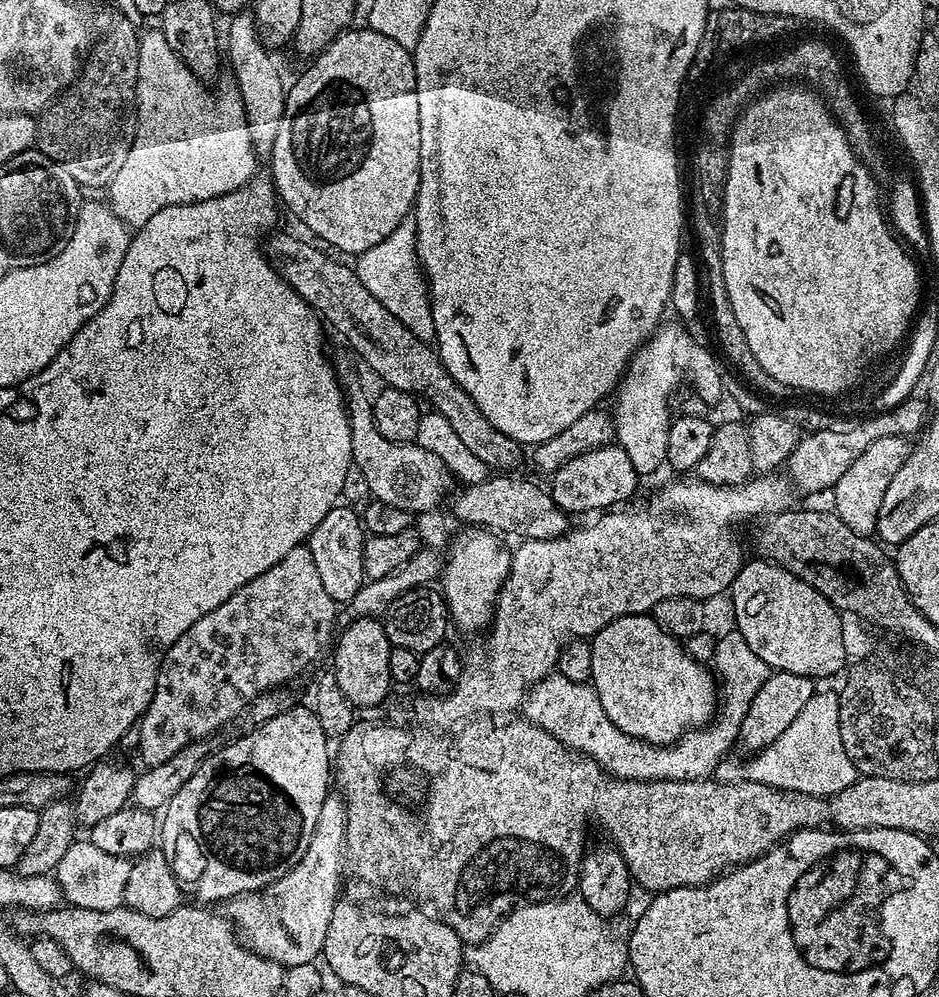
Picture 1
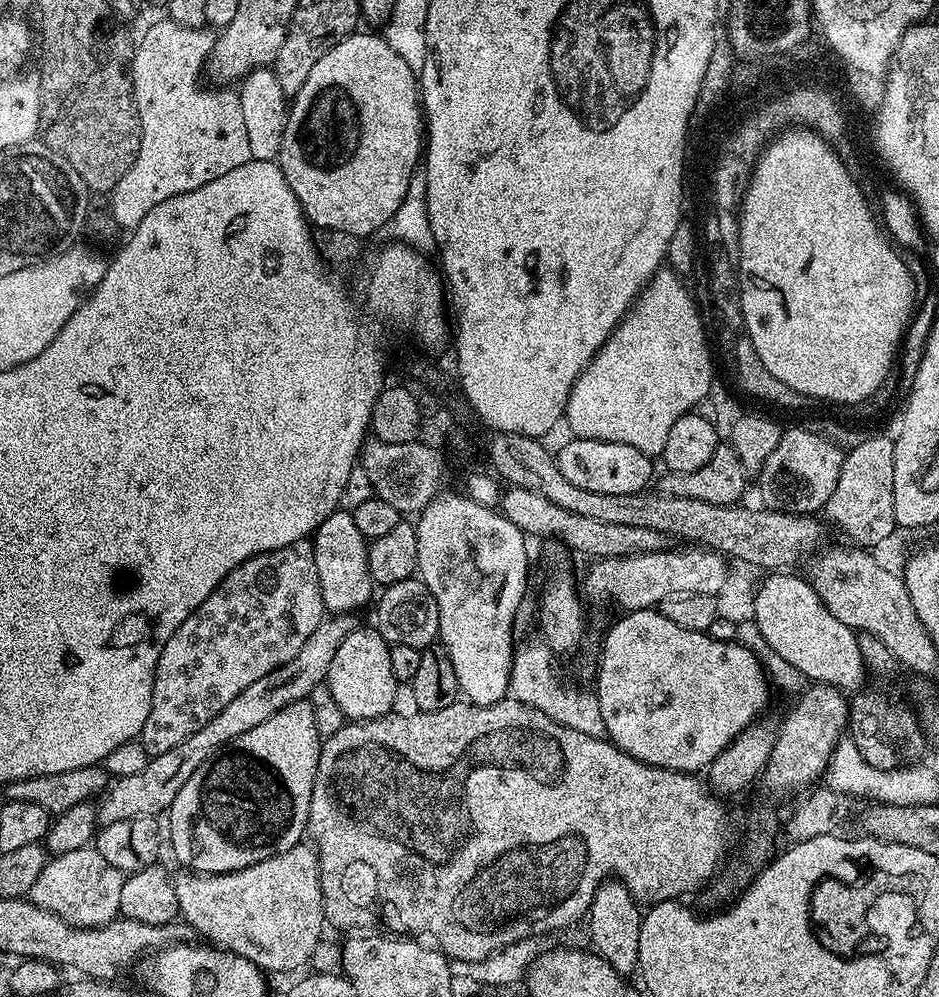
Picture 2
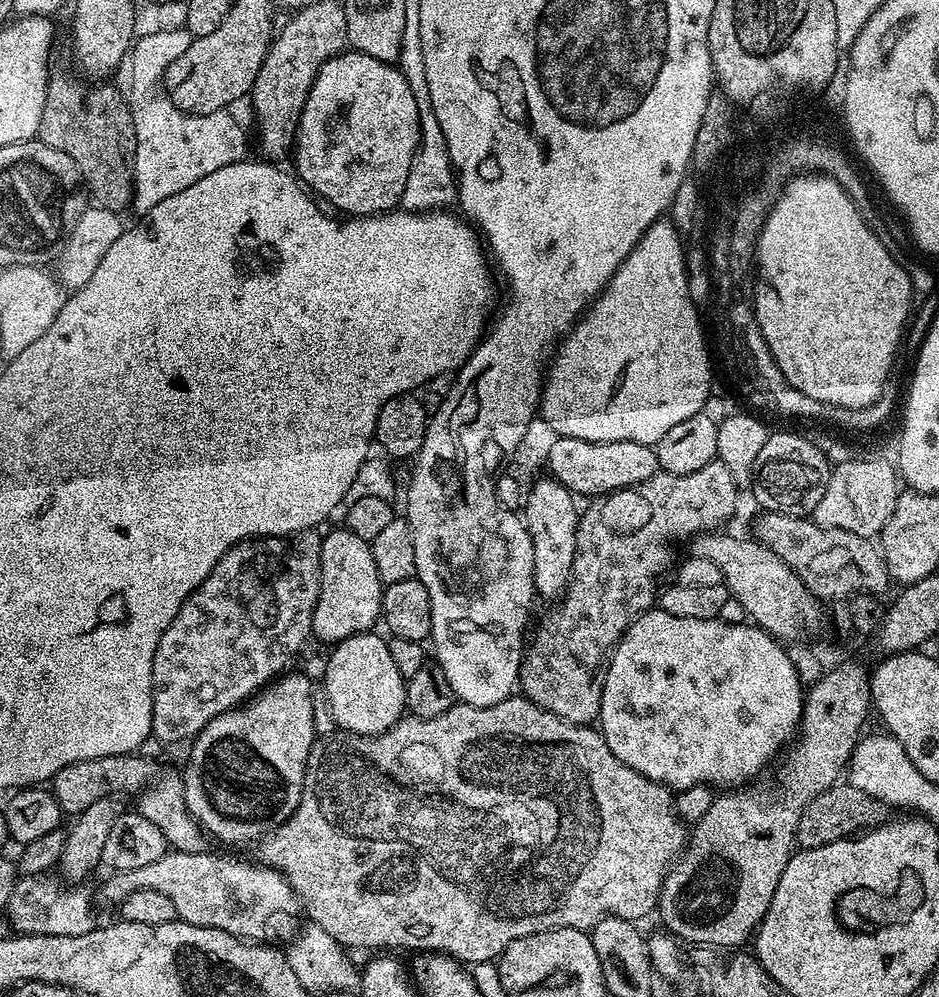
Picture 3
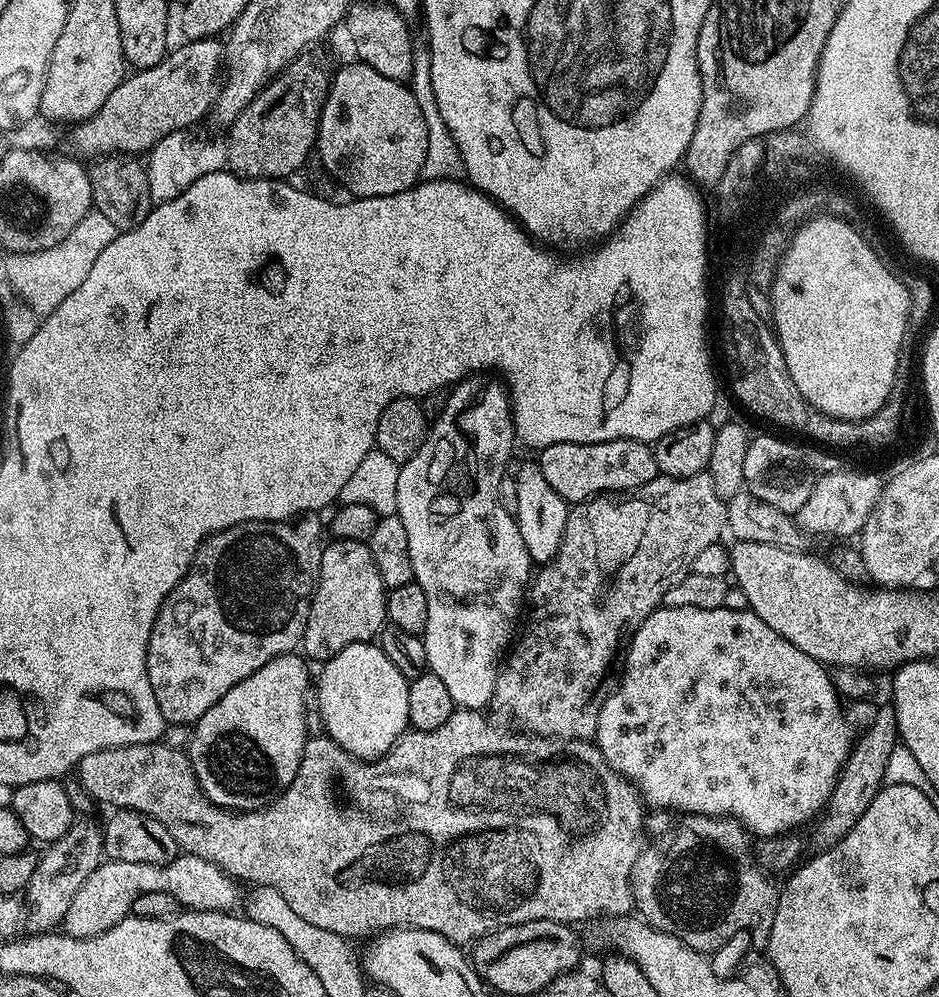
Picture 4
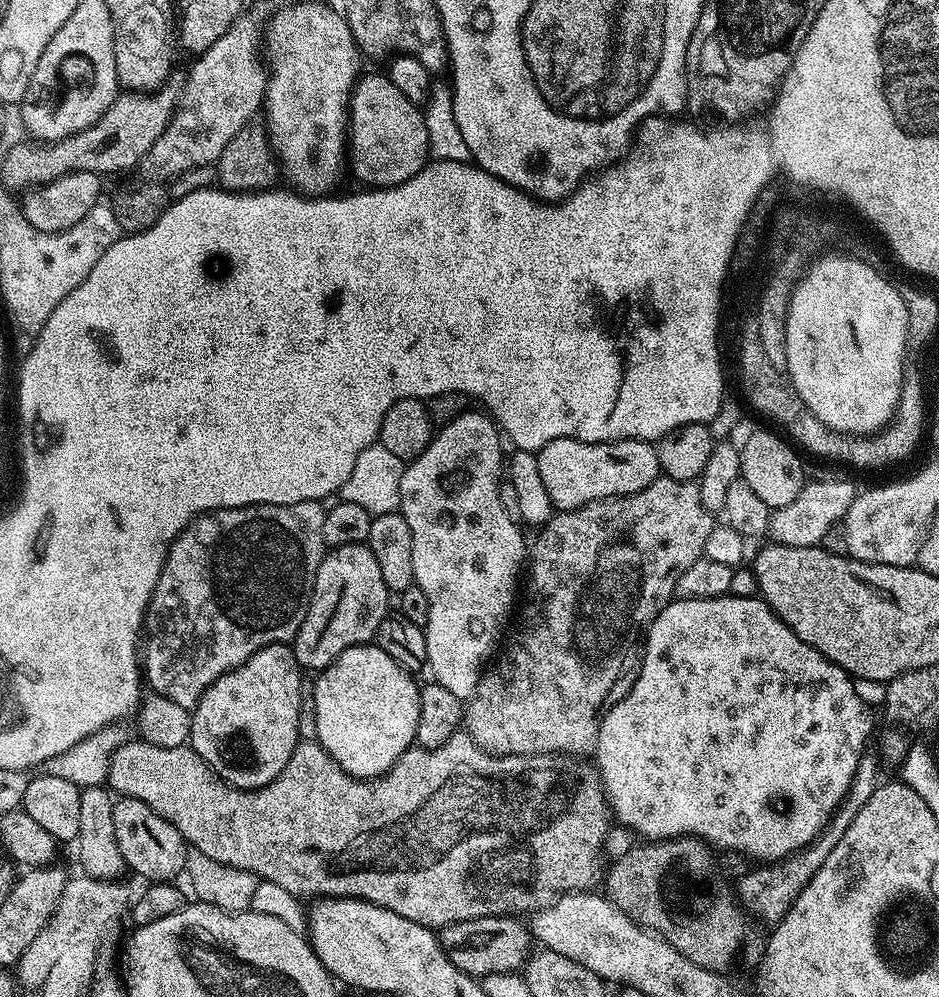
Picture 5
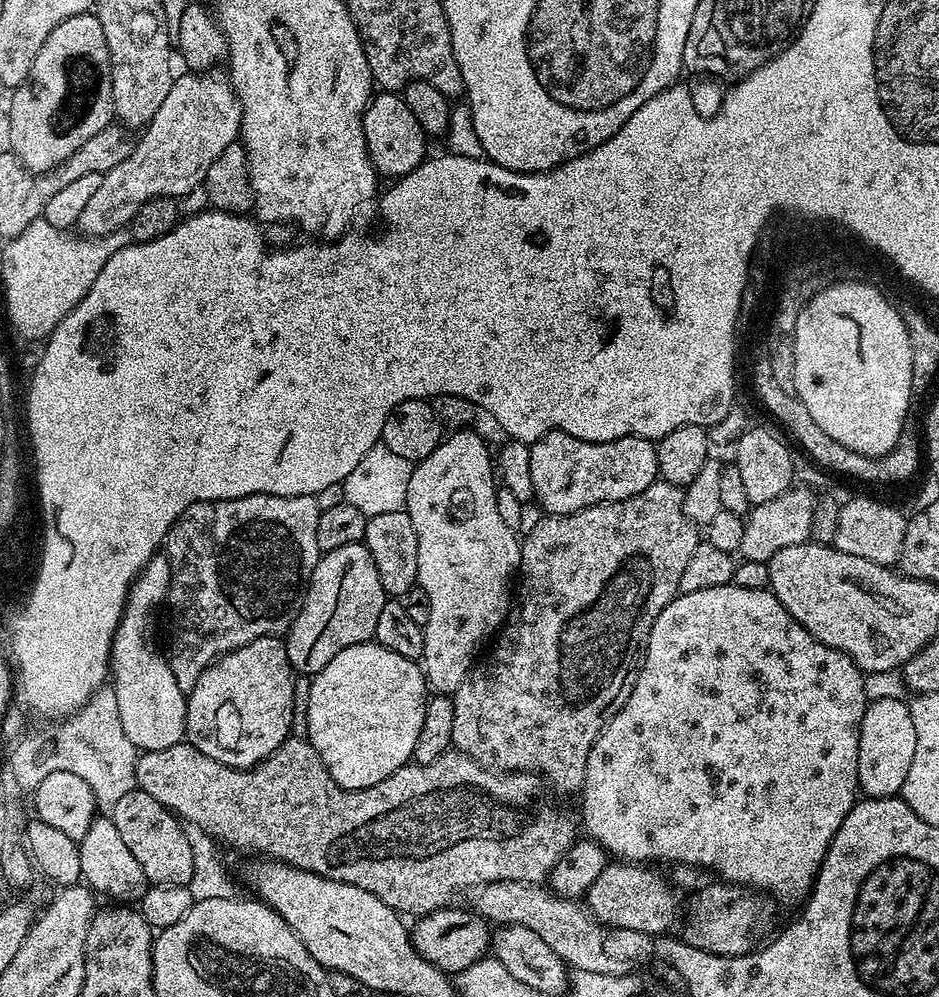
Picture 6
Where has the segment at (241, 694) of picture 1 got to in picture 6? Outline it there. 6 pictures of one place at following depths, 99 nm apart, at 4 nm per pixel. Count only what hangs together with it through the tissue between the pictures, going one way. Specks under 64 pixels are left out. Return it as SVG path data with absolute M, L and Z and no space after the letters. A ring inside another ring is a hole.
M250 494L240 498L230 498L229 500L199 500L190 506L178 517L175 524L168 529L166 537L166 555L172 581L168 587L167 607L172 607L172 624L176 627L176 633L172 636L172 652L168 656L168 664L172 668L174 678L178 686L185 694L192 691L196 685L197 678L206 671L209 664L217 656L225 652L233 652L236 648L241 648L250 643L254 638L262 636L274 636L283 633L290 623L290 609L297 603L298 589L306 574L311 574L314 566L319 562L321 553L314 550L316 548L316 530L318 528L318 518L321 509L318 506L315 496L275 496L274 494Z

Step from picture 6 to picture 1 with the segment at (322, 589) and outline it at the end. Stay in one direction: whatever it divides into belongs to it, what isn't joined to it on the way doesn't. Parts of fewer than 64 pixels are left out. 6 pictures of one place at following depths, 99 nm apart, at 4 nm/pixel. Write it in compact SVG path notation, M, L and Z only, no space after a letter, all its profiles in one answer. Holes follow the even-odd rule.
M344 507L348 508L332 508L330 514L326 514L326 518L318 522L318 526L314 526L306 541L310 554L314 554L314 567L322 577L322 587L326 589L326 594L330 594L330 598L337 602L354 598L354 594L358 594L366 579L362 566L362 550L366 539L362 516L357 509L356 512L352 509L355 507Z

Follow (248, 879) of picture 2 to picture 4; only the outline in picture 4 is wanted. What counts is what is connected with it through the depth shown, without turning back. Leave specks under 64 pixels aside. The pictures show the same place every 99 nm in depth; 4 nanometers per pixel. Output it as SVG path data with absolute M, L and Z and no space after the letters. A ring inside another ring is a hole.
M180 854L168 864L147 864L146 862L122 862L121 860L105 859L96 867L94 874L90 874L90 878L86 878L86 882L82 882L82 890L78 890L78 894L74 894L74 902L70 902L70 910L66 910L62 928L69 936L97 936L102 934L106 930L110 930L110 926L125 920L134 906L134 898L138 898L138 894L143 892L165 892L173 896L185 909L194 912L232 912L239 909L236 908L239 904L241 907L240 888L241 885L232 877L227 876L221 868L197 856Z

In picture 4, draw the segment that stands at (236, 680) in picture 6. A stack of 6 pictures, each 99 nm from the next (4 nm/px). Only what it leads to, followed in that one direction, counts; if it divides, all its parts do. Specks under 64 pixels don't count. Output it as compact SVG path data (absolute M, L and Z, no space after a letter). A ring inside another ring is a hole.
M287 652L278 658L270 658L270 662L266 662L266 666L262 666L262 670L254 670L254 674L250 674L250 678L242 678L242 682L238 682L238 686L226 690L226 694L222 694L222 698L218 698L218 702L214 702L214 706L210 706L210 710L206 710L206 714L202 714L202 718L196 721L191 729L186 751L189 760L192 761L192 769L200 784L200 789L204 791L206 798L210 798L212 804L217 804L219 808L230 808L234 812L256 812L258 809L266 807L267 804L273 804L290 786L290 782L294 782L294 774L298 774L298 766L302 762L304 744L310 738L307 732L307 712L310 709L308 667L310 667L309 661L296 652Z

